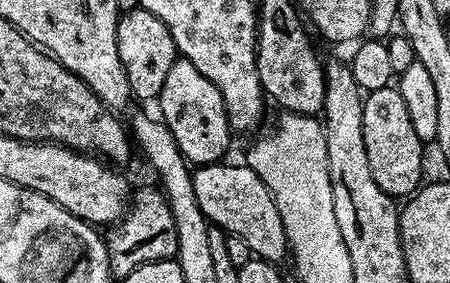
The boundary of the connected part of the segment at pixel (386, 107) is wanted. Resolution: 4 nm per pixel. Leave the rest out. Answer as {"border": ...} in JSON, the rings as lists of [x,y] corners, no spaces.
{"border":[[[388,86],[364,95],[363,129],[365,154],[369,158],[369,167],[373,170],[377,186],[381,186],[385,194],[396,198],[407,198],[418,192],[425,180],[423,177],[425,142],[417,138],[417,130],[413,130],[409,109],[405,106],[405,98],[401,98],[398,87]]]}

